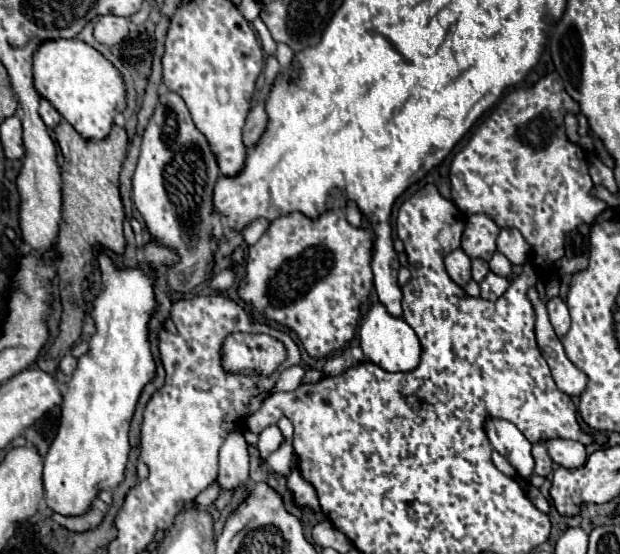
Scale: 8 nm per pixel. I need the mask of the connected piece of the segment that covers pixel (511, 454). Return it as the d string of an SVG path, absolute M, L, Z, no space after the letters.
M488 417L484 429L492 447L510 461L510 465L518 471L518 475L528 479L534 471L534 457L530 455L532 445L518 431L518 427L512 425L510 421Z

